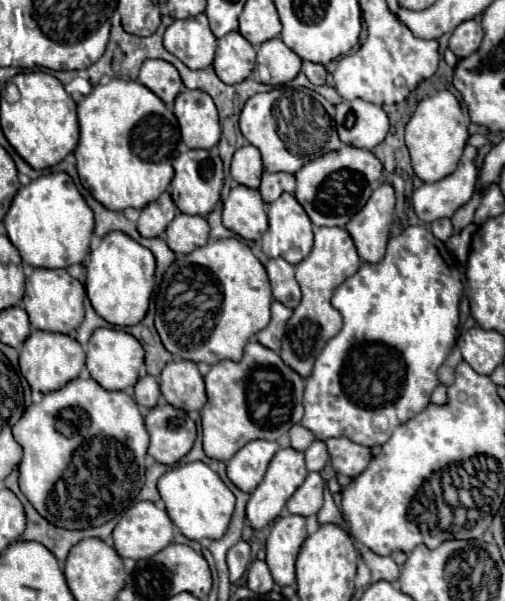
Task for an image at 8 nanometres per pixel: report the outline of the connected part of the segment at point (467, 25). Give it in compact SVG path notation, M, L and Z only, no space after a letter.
M469 19L469 21L463 21L451 35L449 39L449 49L459 57L467 57L471 55L473 51L477 51L477 47L481 45L483 41L483 27L475 21L475 19Z

